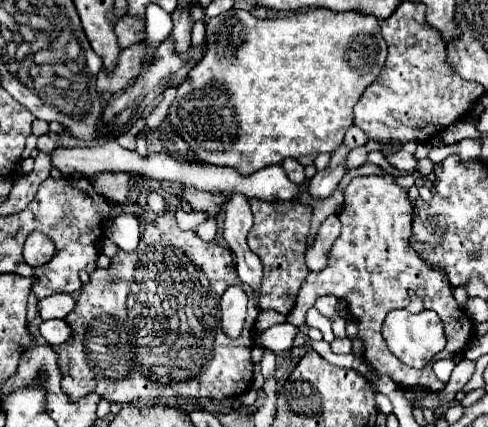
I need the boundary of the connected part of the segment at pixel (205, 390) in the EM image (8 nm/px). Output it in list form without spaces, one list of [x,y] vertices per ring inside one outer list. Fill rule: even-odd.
[[[167,210],[159,214],[145,226],[137,250],[119,250],[111,258],[109,268],[97,268],[89,274],[89,282],[83,284],[73,312],[65,316],[65,322],[69,322],[73,334],[69,342],[53,346],[63,372],[61,390],[71,402],[81,400],[83,394],[95,392],[107,402],[125,404],[139,398],[191,396],[223,400],[245,394],[253,382],[251,350],[255,346],[255,328],[251,318],[239,338],[229,338],[223,332],[219,300],[229,286],[241,286],[249,294],[249,304],[255,304],[251,286],[241,282],[237,274],[231,274],[229,252],[223,246],[215,240],[203,242],[194,230],[181,230],[175,222],[175,212]]]

